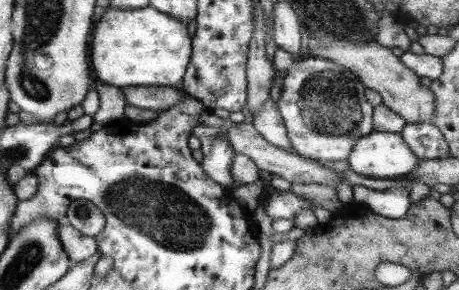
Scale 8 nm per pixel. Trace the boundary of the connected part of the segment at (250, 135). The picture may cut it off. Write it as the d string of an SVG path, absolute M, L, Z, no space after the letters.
M247 115L245 120L236 125L233 129L225 129L225 138L230 144L230 147L234 150L235 154L247 155L262 171L269 171L271 174L276 174L288 180L291 184L322 184L329 185L337 191L338 183L346 183L342 180L340 172L334 172L329 170L325 166L320 165L318 162L313 160L306 160L306 158L300 156L296 152L286 151L280 149L271 143L268 143L253 124L253 119L250 115Z

